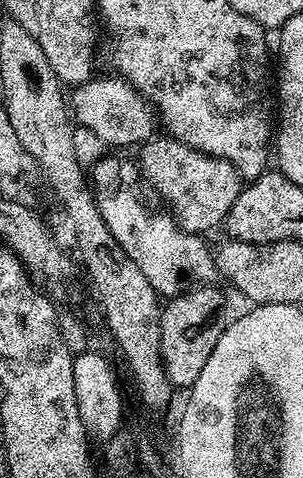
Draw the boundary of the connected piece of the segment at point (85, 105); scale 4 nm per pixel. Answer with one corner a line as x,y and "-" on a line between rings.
92,78
78,85
75,92
70,93
69,108
73,113
73,120
80,129
88,128
98,143
114,146
123,150
126,144
142,146
157,132
157,113
148,104
140,92
132,84
122,78
115,80
98,80

